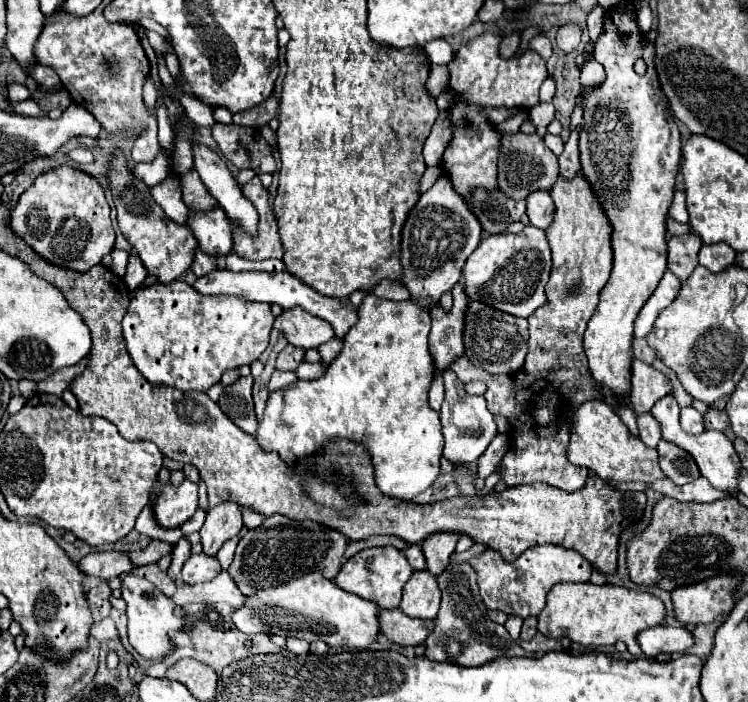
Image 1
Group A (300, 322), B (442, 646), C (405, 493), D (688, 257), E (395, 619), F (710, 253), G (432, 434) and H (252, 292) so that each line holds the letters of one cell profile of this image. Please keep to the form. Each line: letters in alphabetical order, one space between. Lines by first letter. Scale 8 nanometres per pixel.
A
B
C G
D
E
F
H

